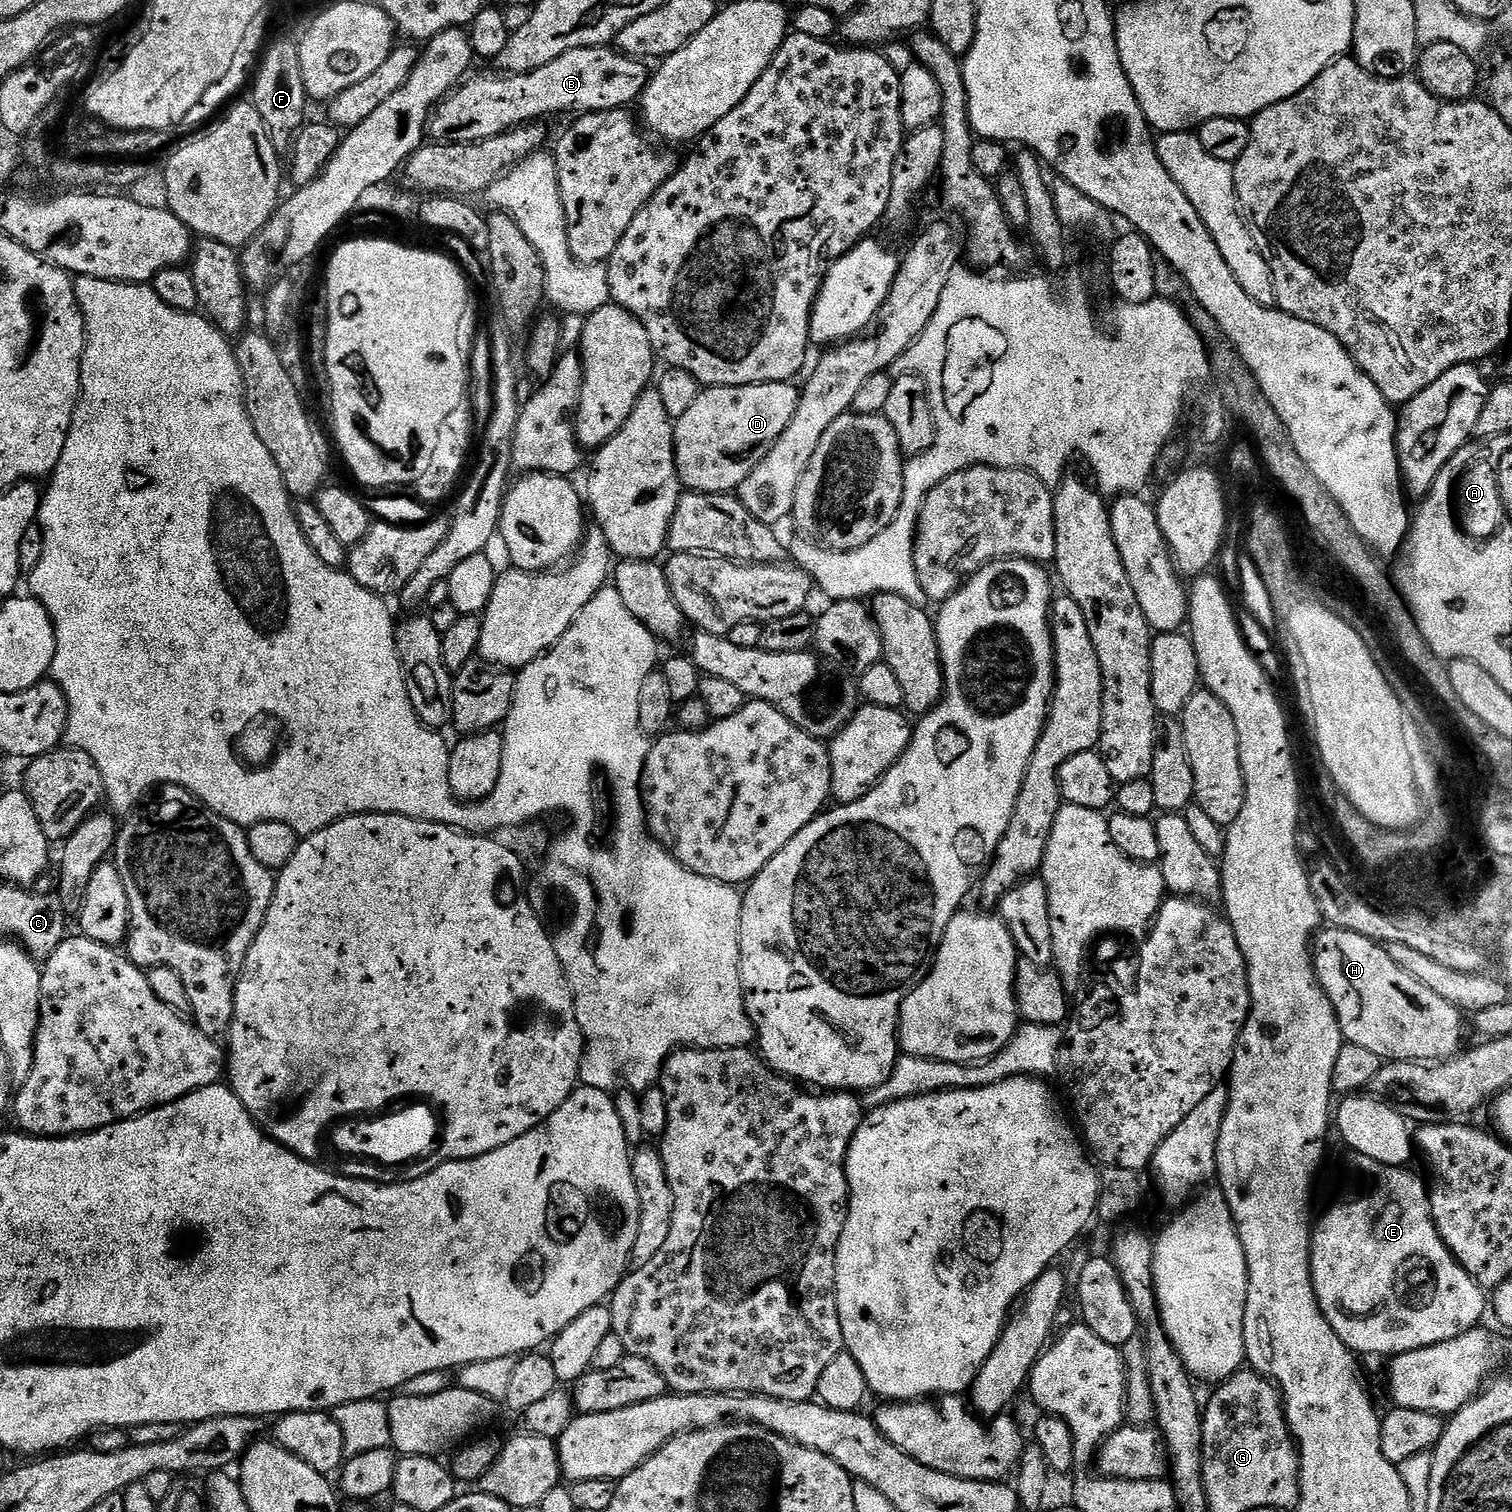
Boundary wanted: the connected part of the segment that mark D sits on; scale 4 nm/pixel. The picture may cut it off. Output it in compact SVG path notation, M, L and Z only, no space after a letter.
M770 382L769 384L751 384L750 386L730 386L729 388L710 388L705 387L701 391L698 402L694 402L694 406L690 406L690 410L686 410L686 414L682 414L682 418L678 418L674 422L672 433L674 434L674 454L676 455L676 469L680 475L681 485L689 492L723 492L732 494L739 489L742 482L746 482L746 478L750 478L750 474L758 466L758 462L762 462L762 458L766 458L766 454L775 446L782 434L788 426L791 419L794 418L794 412L798 410L800 402L801 389L795 388L795 383Z

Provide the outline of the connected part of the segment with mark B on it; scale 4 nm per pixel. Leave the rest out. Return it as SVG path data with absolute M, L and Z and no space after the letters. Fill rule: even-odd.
M601 46L599 48L579 48L578 50L566 50L566 54L562 54L558 58L554 58L554 62L546 62L546 66L538 66L538 70L533 72L517 72L515 74L499 74L500 76L476 76L465 79L455 92L440 101L435 110L432 112L432 118L428 122L427 135L436 142L447 142L450 144L475 144L478 140L489 140L495 136L502 135L503 132L520 127L522 124L539 121L540 116L556 116L559 112L576 112L572 114L583 114L586 112L612 112L616 108L627 109L628 104L635 105L640 97L644 94L644 88L648 85L650 79L650 68L645 61L636 59L635 56L626 56L623 52L612 46Z

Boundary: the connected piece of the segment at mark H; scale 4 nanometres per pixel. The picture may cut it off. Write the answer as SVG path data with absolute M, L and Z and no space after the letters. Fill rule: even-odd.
M1328 926L1317 931L1311 949L1316 980L1334 1006L1347 1043L1378 1054L1384 1062L1409 1058L1439 1062L1461 1051L1464 1024L1466 1028L1461 1009L1438 998L1419 975L1411 976L1385 945L1350 929Z

